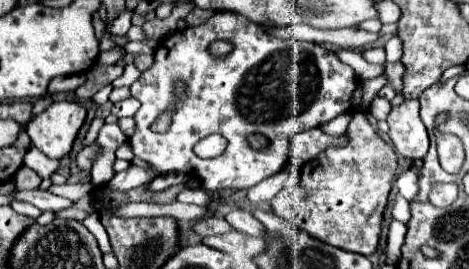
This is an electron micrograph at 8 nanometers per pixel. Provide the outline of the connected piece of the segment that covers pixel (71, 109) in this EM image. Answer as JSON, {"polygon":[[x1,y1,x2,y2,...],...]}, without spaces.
{"polygon":[[57,100,27,124,27,134,45,156,59,160,69,154,87,110,69,100]]}

